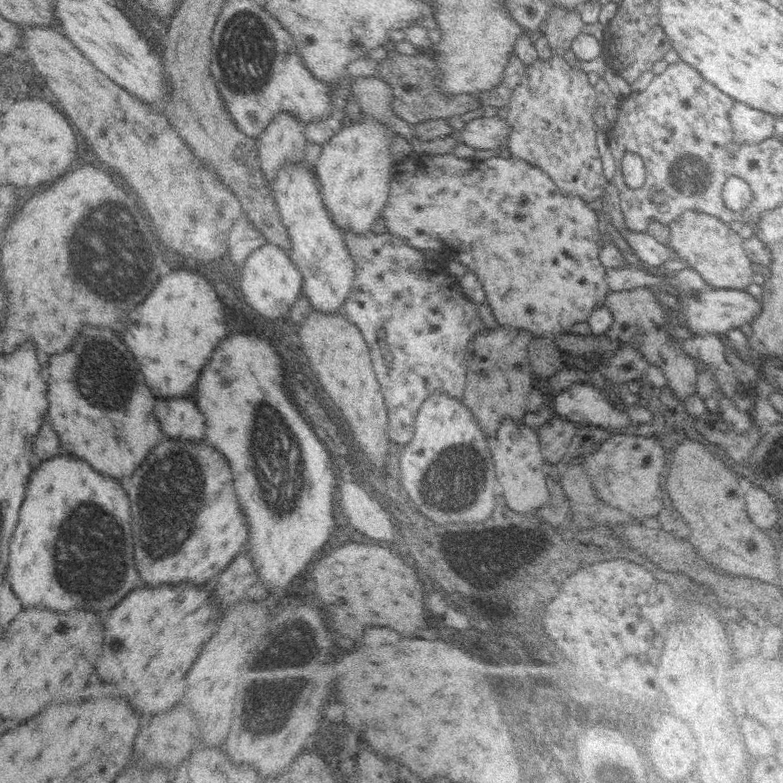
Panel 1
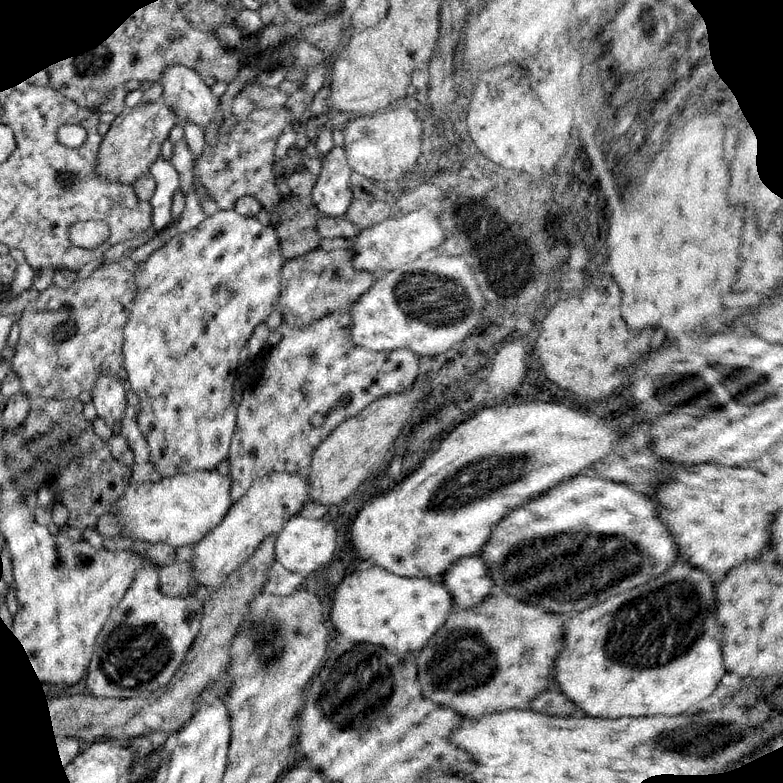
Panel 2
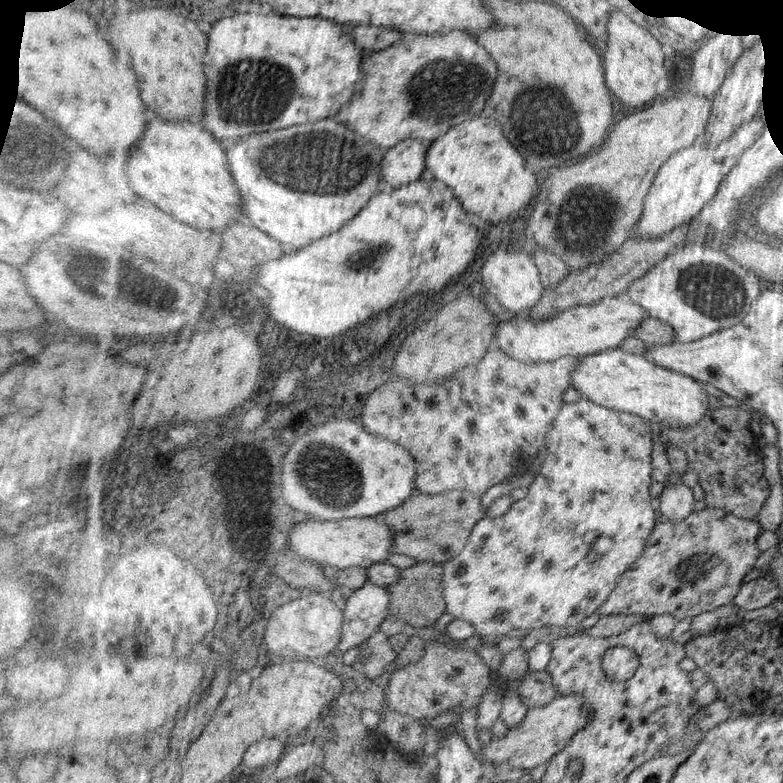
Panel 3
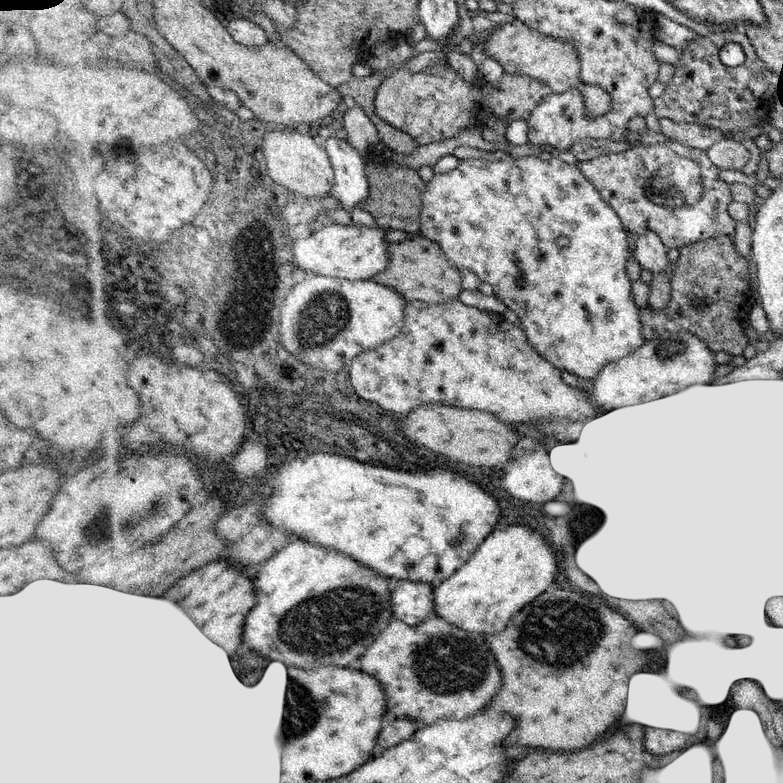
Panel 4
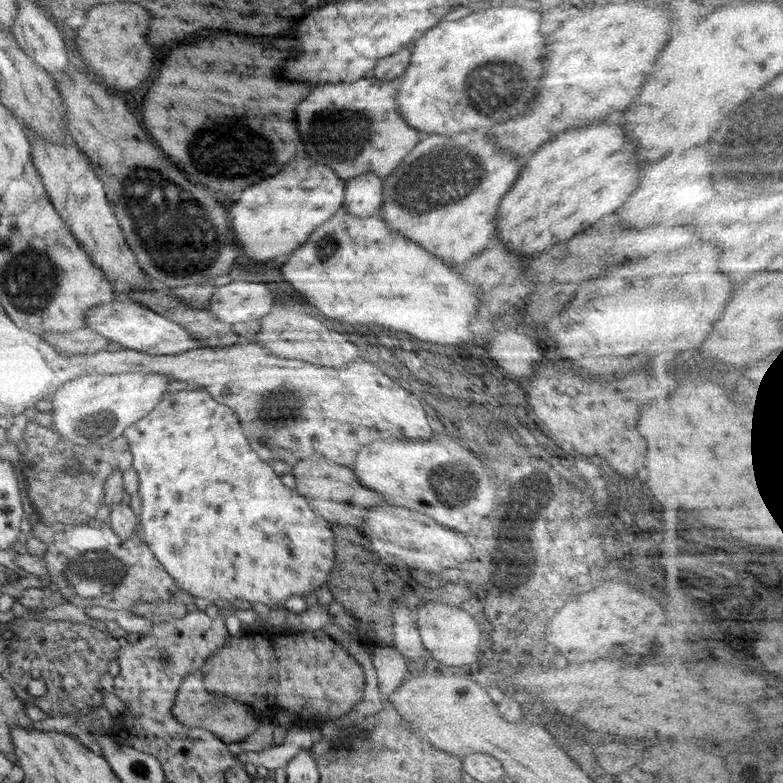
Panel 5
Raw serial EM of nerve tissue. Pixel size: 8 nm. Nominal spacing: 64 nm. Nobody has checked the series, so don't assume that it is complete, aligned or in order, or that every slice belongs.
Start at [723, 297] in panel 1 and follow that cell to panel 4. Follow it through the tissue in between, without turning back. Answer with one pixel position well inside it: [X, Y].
[438, 10]

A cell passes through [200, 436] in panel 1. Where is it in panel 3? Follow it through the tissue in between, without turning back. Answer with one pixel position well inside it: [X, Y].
[405, 164]

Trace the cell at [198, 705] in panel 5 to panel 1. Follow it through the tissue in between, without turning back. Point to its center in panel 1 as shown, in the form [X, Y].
[700, 238]

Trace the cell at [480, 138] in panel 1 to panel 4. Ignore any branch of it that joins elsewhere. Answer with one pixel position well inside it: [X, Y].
[650, 252]

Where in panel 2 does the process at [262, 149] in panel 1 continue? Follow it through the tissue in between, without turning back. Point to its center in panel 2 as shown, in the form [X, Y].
[177, 580]

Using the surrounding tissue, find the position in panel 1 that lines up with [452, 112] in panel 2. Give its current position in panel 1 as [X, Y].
[641, 550]

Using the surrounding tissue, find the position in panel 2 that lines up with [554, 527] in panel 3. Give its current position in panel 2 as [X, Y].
[207, 326]

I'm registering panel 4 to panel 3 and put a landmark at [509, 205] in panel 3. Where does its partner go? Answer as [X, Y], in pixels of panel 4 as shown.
[522, 550]

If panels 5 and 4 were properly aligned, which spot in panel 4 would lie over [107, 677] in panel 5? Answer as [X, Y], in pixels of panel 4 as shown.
[659, 73]

